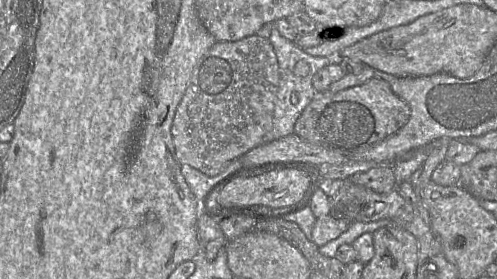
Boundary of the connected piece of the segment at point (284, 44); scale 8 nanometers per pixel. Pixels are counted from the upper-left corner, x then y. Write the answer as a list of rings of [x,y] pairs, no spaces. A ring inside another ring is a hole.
[[[273,23],[270,37],[268,38],[277,57],[279,66],[280,82],[275,96],[273,129],[268,134],[268,140],[273,141],[278,138],[294,133],[294,127],[297,119],[307,107],[307,105],[316,96],[316,91],[312,84],[314,74],[320,69],[330,65],[333,62],[340,64],[338,57],[315,57],[307,54],[299,48],[294,42],[284,38]]]

